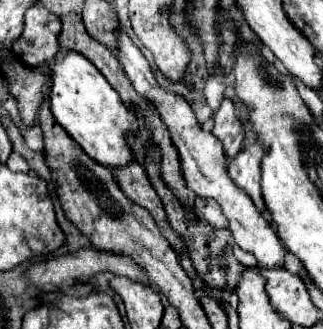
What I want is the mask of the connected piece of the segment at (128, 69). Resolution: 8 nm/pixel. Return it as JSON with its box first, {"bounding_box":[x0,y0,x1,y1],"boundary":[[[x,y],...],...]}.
{"bounding_box":[115,31,285,269],"boundary":[[[119,31],[117,33],[117,45],[119,49],[115,49],[117,53],[117,59],[121,61],[127,77],[131,79],[135,91],[139,95],[145,95],[149,101],[155,103],[161,119],[165,121],[167,129],[169,129],[169,135],[171,135],[171,141],[173,145],[177,147],[179,151],[179,161],[181,161],[181,171],[183,171],[183,177],[185,177],[185,183],[187,187],[199,195],[199,197],[211,197],[215,199],[225,217],[229,219],[229,231],[233,233],[233,241],[243,249],[243,251],[249,251],[255,255],[257,259],[257,265],[259,269],[275,269],[275,267],[283,267],[285,263],[285,247],[281,245],[281,241],[277,239],[277,231],[273,227],[273,223],[269,223],[267,219],[263,219],[257,211],[257,207],[251,203],[251,197],[245,193],[245,191],[239,191],[239,187],[235,187],[235,183],[231,183],[231,177],[227,175],[227,157],[225,157],[225,151],[223,151],[223,145],[219,143],[219,139],[215,139],[215,135],[211,135],[209,131],[203,131],[199,121],[195,119],[195,113],[193,109],[189,107],[189,103],[179,97],[177,93],[173,91],[167,91],[163,89],[147,59],[143,57],[143,53],[133,45],[133,41],[129,39],[127,33]]]}

